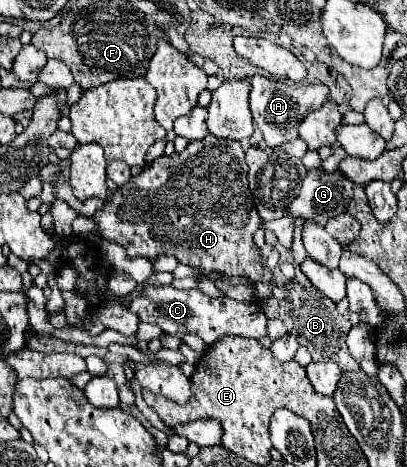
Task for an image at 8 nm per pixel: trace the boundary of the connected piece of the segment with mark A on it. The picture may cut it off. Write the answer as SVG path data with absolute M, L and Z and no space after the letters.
M256 74L250 84L250 110L254 116L254 124L262 130L264 140L270 148L276 148L282 142L296 138L296 128L300 120L304 120L304 116L308 116L312 110L320 108L328 100L328 88L324 84L290 84L260 74Z

